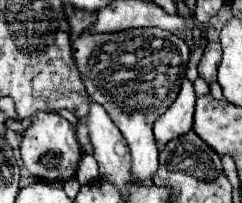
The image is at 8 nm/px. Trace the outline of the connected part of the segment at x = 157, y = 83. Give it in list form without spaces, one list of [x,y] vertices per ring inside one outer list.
[[[126,29],[122,33],[90,33],[84,31],[74,43],[72,43],[72,57],[74,63],[78,63],[78,71],[82,77],[82,83],[90,95],[92,101],[102,103],[114,125],[120,129],[124,139],[128,141],[130,155],[132,155],[132,173],[138,177],[140,185],[150,183],[156,169],[158,169],[158,147],[152,135],[154,121],[166,111],[170,103],[174,103],[182,79],[186,77],[186,65],[190,57],[188,45],[176,37],[170,31],[164,29]]]

